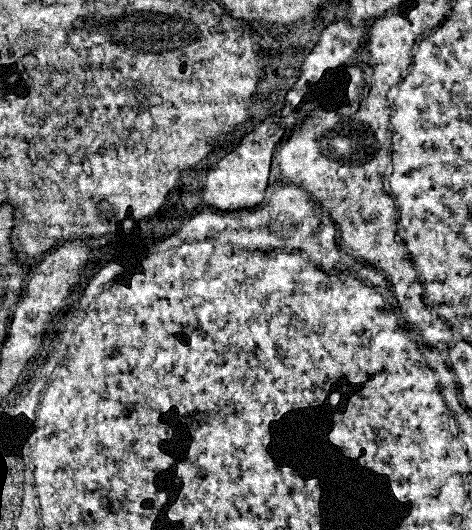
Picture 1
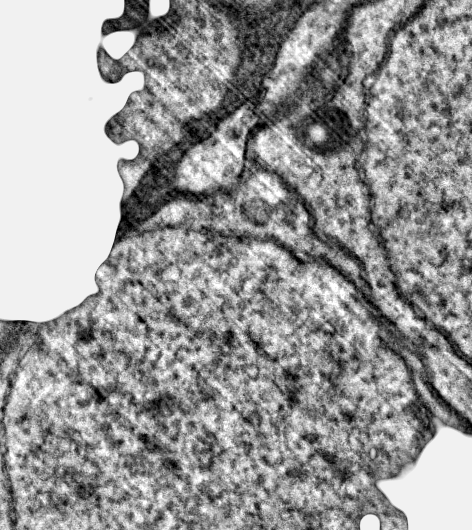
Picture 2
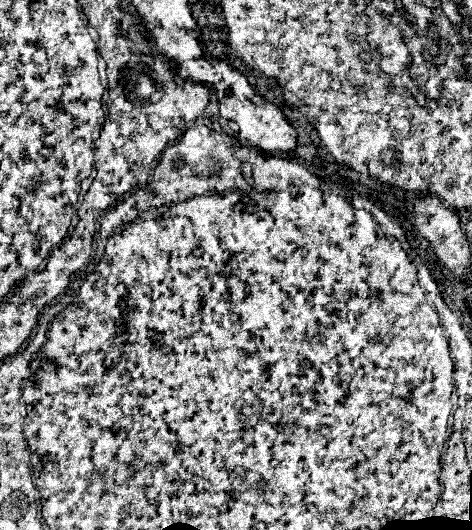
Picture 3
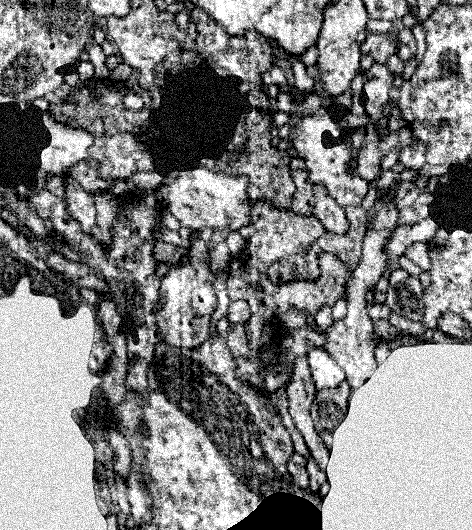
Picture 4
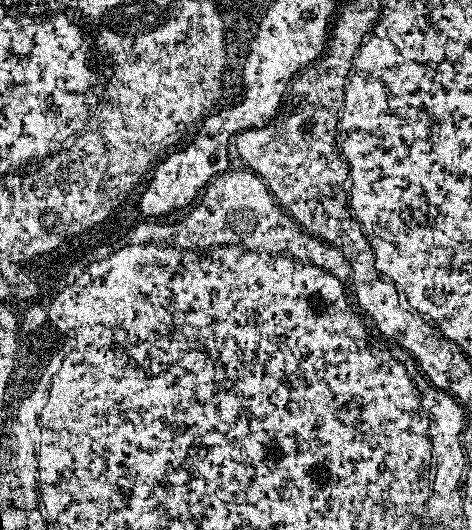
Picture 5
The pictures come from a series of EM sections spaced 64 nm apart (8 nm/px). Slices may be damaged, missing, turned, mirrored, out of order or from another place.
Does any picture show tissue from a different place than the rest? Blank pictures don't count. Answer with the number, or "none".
4

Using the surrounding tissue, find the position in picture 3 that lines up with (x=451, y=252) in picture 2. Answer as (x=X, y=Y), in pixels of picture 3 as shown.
(x=10, y=204)

